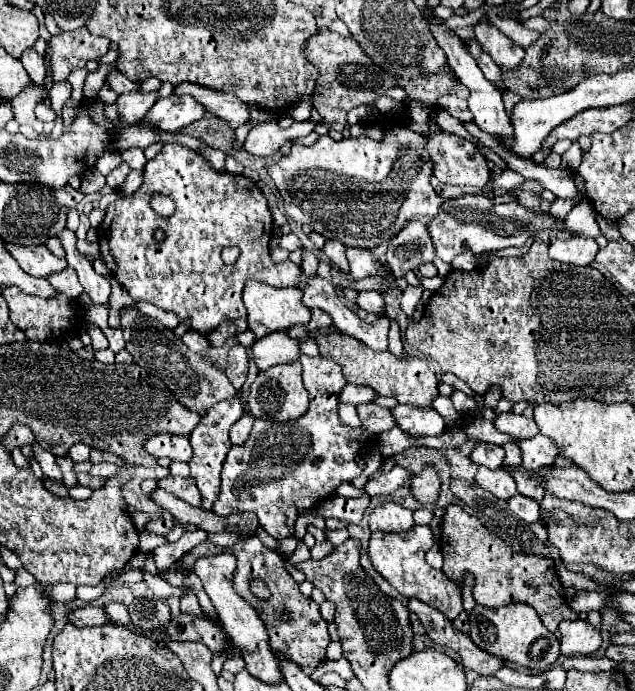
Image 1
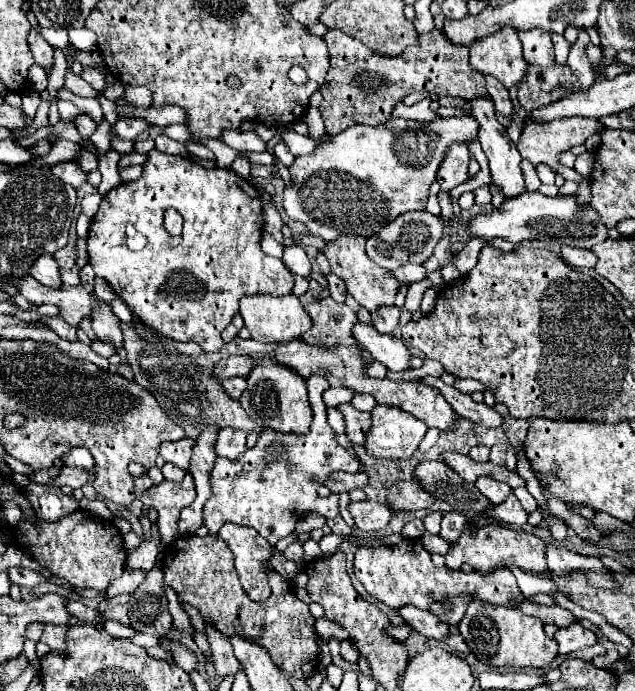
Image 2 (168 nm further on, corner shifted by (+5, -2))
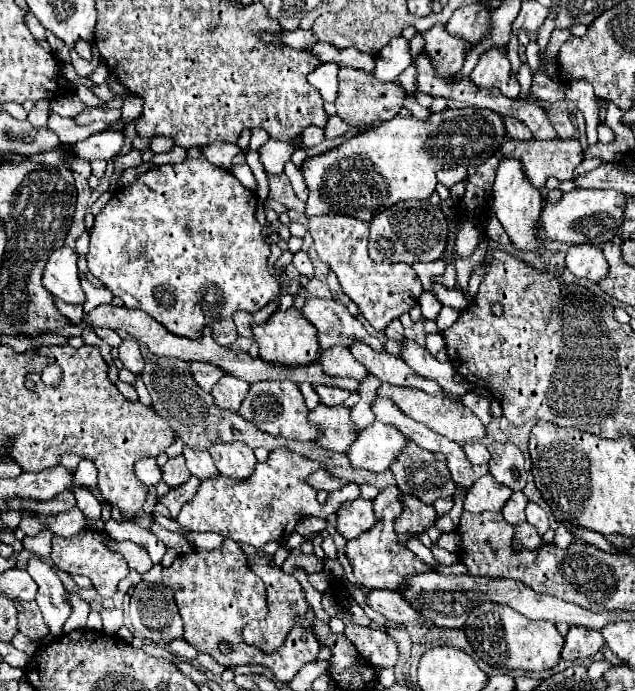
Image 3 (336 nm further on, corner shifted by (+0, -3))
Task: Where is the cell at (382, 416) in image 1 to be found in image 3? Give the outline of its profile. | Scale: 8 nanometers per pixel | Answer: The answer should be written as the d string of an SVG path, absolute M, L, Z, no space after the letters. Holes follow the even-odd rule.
M318 404L308 412L308 422L318 428L318 436L312 440L316 446L332 452L346 452L354 442L350 432L350 410L346 406Z

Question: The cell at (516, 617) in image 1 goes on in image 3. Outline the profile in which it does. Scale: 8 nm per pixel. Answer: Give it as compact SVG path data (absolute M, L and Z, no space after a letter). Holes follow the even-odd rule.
M484 602L474 608L464 624L466 638L474 648L476 656L494 668L506 670L524 670L524 672L540 672L550 670L560 662L560 650L564 646L564 638L558 628L550 622L534 624L520 616L520 612L510 606Z

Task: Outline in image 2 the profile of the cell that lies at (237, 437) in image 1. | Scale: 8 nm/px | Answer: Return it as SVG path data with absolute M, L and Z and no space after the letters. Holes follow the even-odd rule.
M233 427L221 429L219 435L217 435L215 449L217 449L217 455L219 455L219 457L237 459L237 457L247 449L247 447L245 447L245 431L233 429Z

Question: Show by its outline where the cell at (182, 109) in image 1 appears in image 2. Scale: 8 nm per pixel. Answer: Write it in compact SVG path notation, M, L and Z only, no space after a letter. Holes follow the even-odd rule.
M127 117L127 119L119 119L117 125L111 129L111 133L123 137L123 139L135 139L137 135L141 135L143 131L147 131L149 127L153 127L151 123L147 123L145 119L139 117Z

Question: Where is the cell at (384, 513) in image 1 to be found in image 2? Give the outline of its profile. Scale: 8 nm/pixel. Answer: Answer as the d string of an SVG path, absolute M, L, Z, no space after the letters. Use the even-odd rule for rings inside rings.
M361 501L361 503L349 503L349 513L355 519L355 525L361 531L377 531L377 529L385 529L389 519L391 519L391 511L385 505L377 505L371 501Z

